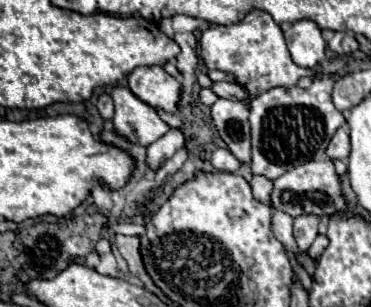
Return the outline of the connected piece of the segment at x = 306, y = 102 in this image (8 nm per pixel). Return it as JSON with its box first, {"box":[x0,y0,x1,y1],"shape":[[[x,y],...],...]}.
{"box":[212,79,346,179],"shape":[[[318,79],[308,89],[274,87],[254,99],[248,99],[246,89],[240,87],[238,83],[214,83],[212,91],[224,99],[246,101],[246,105],[250,109],[250,127],[252,127],[252,173],[264,175],[268,179],[276,179],[276,177],[284,175],[284,171],[290,171],[292,167],[298,167],[300,163],[324,159],[326,147],[328,147],[334,131],[340,129],[346,121],[344,115],[332,103],[332,87],[334,87],[334,79]]]}

